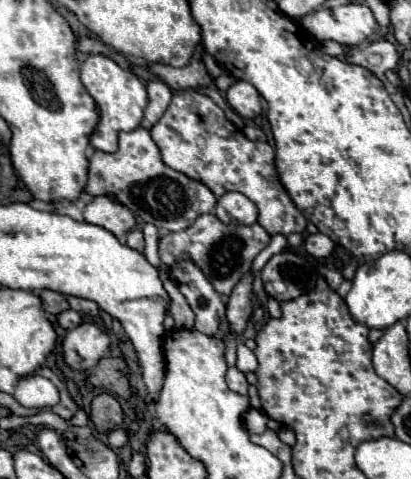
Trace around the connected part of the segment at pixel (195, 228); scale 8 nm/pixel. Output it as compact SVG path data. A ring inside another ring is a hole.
M200 215L192 227L180 231L180 233L170 233L160 239L160 257L168 265L172 259L192 259L204 275L208 275L210 283L220 291L222 295L230 295L234 285L240 281L244 273L250 271L254 257L270 243L270 235L258 225L226 225L216 219L216 215Z

